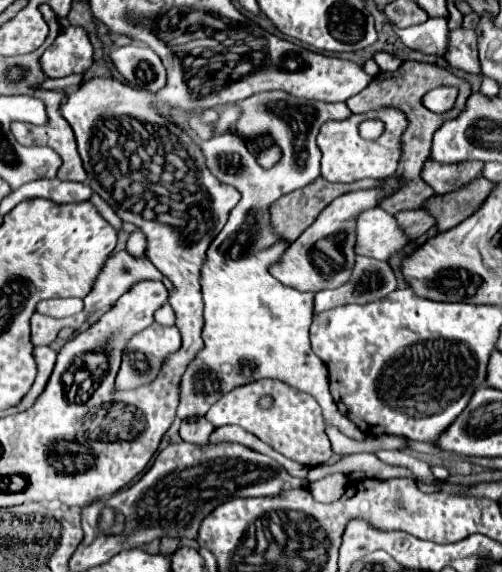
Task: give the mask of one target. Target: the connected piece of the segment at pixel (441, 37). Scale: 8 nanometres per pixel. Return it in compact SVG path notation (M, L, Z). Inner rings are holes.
M429 18L424 24L416 24L410 28L396 28L396 34L400 36L400 40L412 48L412 50L420 50L424 54L436 54L436 56L444 56L444 48L448 42L448 25L444 18Z

